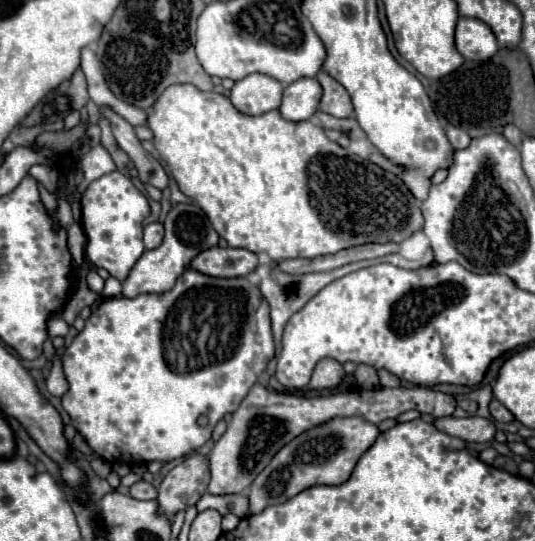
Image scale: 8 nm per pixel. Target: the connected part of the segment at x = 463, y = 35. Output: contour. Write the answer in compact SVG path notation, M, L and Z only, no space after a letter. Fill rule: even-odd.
M461 17L457 21L455 45L457 45L457 51L465 59L471 59L471 61L491 59L499 49L497 37L491 31L491 27L485 25L483 21L471 19L471 17Z

